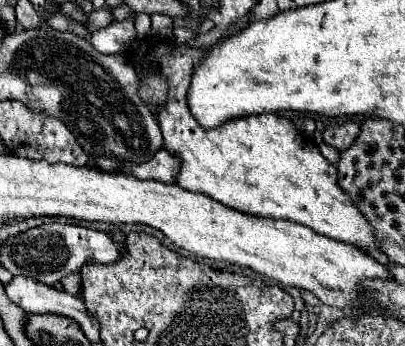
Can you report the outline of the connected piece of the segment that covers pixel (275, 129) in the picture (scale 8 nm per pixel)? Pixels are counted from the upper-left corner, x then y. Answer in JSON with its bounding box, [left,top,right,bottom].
[132,40,382,250]

